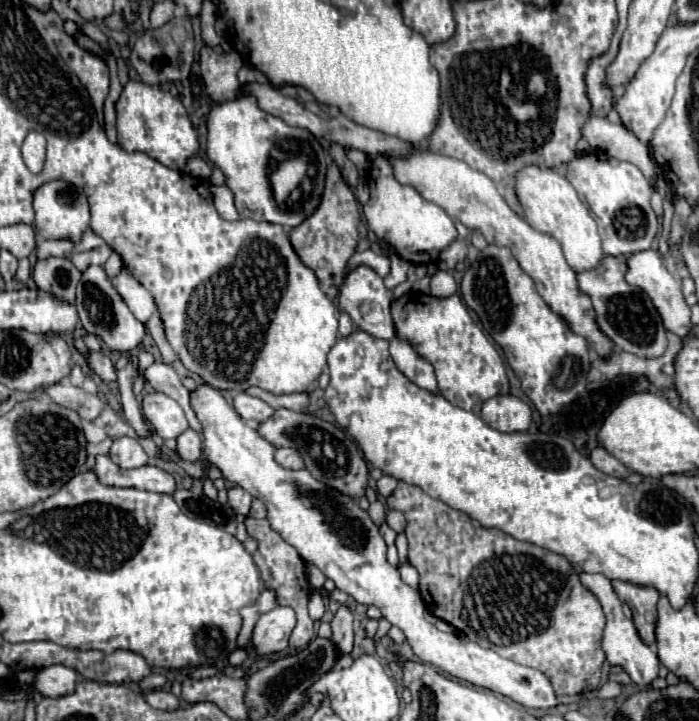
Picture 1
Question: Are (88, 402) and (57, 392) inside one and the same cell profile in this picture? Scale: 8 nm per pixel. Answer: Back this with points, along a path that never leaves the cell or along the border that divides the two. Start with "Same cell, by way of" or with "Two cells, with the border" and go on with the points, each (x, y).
Same cell, by way of (73, 396)

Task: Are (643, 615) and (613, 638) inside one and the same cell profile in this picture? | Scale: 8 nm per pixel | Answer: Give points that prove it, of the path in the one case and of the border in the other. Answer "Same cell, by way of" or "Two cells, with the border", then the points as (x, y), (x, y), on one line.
Two cells, with the border (633, 620), (634, 625), (638, 630), (638, 635), (641, 637), (641, 640), (646, 645), (654, 647)

